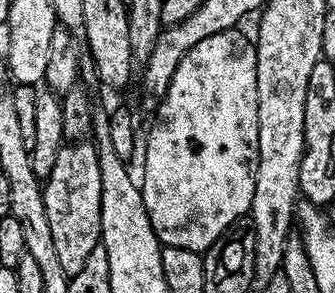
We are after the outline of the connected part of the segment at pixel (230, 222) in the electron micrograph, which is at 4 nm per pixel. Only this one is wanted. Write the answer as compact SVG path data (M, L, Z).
M228 29L219 35L211 35L207 39L203 39L203 43L195 43L195 47L191 47L191 51L187 51L187 55L183 55L183 59L179 63L179 67L175 71L175 75L169 84L169 90L165 93L165 98L161 104L156 106L155 113L157 113L157 122L153 125L153 130L149 133L149 138L144 138L143 149L145 145L145 178L140 178L139 184L141 187L141 194L143 195L143 203L147 207L147 215L151 219L151 227L155 231L157 240L161 242L162 246L170 245L171 247L187 247L191 251L204 254L205 250L215 243L215 239L219 239L219 235L223 235L232 227L236 221L242 220L248 214L251 207L251 199L255 195L255 171L259 163L259 111L257 110L257 46L252 40L249 41L237 29Z

